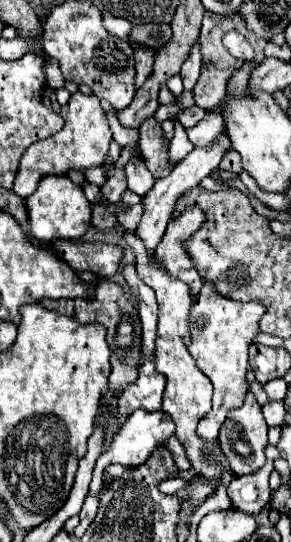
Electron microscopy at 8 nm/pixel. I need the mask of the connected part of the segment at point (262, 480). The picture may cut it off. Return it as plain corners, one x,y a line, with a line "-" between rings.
268,460
266,468
260,468
260,472
232,478
228,486
228,496
238,510
248,512
250,516
260,514
260,510
268,504
268,498
270,498
268,476
272,470
274,470
274,464

